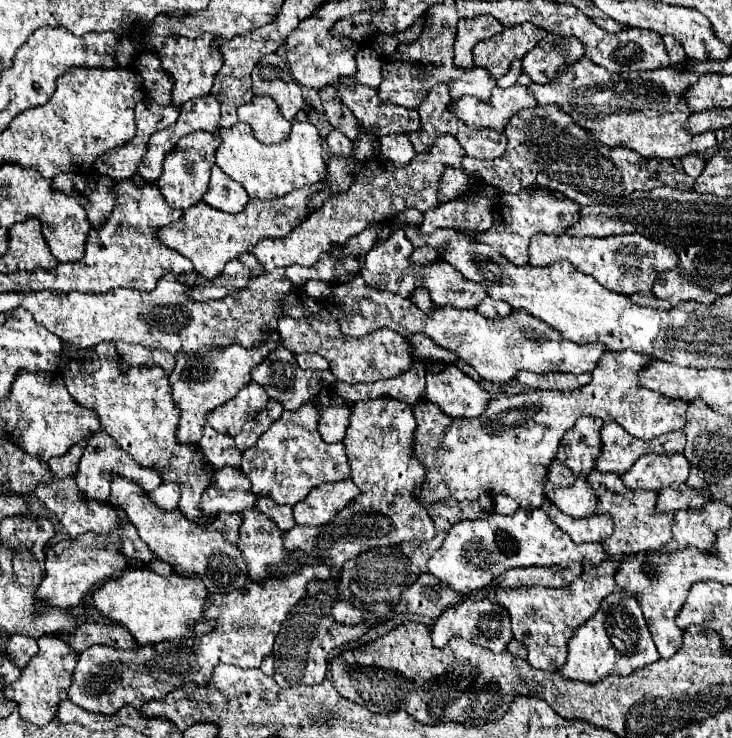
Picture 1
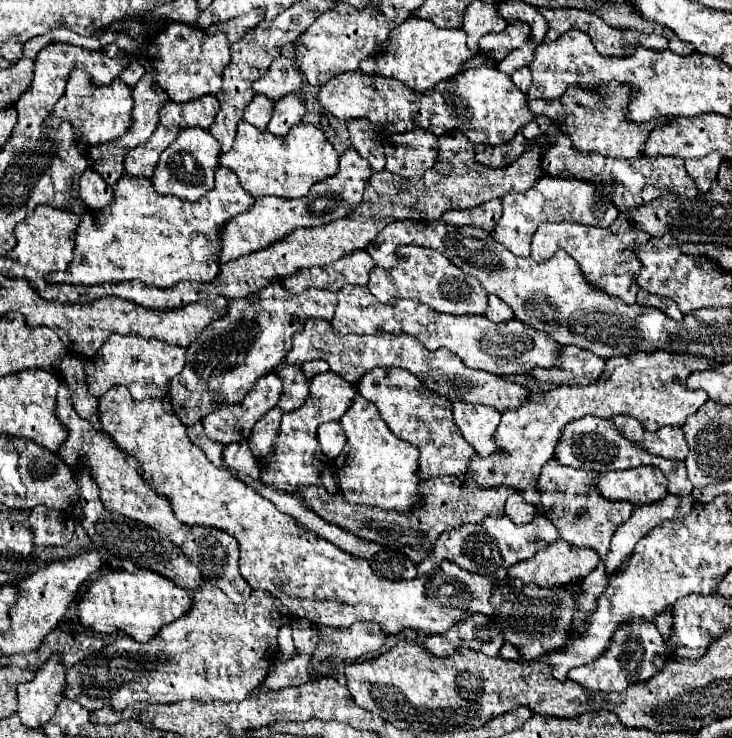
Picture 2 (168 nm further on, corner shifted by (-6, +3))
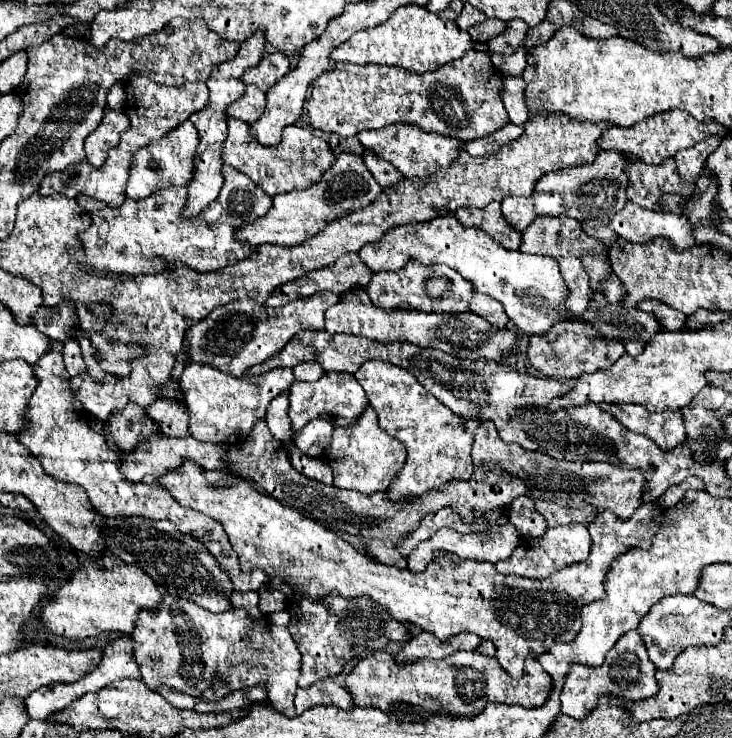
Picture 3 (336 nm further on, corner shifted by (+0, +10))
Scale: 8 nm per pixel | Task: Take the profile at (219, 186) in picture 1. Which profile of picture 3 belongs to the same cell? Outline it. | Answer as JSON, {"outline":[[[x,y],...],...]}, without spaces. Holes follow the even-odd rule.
{"outline":[[[224,164],[222,176],[224,184],[216,202],[208,204],[208,208],[192,218],[182,214],[188,204],[188,192],[180,186],[168,186],[142,200],[126,198],[118,208],[92,212],[90,228],[80,232],[88,266],[104,274],[160,274],[160,270],[172,270],[172,266],[180,262],[192,266],[192,270],[208,272],[220,270],[220,266],[228,266],[252,254],[252,246],[234,240],[234,230],[266,214],[272,206],[272,198],[232,166]]]}

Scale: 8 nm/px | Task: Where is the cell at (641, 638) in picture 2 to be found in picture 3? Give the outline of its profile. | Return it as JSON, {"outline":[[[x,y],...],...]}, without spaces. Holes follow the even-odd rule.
{"outline":[[[636,630],[624,634],[624,638],[620,638],[620,642],[616,642],[616,646],[612,648],[612,654],[616,654],[616,666],[612,666],[614,660],[610,656],[604,660],[602,666],[596,666],[596,668],[580,666],[580,664],[570,666],[566,674],[566,684],[560,694],[562,714],[580,720],[580,718],[586,718],[594,710],[598,696],[620,696],[626,700],[642,700],[658,692],[658,684],[654,678],[656,666],[648,658],[646,646]]]}

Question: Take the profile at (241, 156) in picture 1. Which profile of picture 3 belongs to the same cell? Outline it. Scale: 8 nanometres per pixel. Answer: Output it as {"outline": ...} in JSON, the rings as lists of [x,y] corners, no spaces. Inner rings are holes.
{"outline":[[[228,118],[228,138],[222,146],[222,162],[246,174],[268,196],[282,192],[304,190],[320,180],[320,176],[334,164],[334,154],[326,140],[314,136],[308,128],[290,124],[284,128],[282,140],[274,146],[262,146],[250,134],[250,126],[238,118]]]}

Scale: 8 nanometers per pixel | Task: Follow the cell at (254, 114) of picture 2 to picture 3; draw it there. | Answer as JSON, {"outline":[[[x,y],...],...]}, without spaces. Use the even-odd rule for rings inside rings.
{"outline":[[[248,86],[244,96],[228,106],[228,116],[234,116],[238,120],[252,124],[262,116],[264,106],[266,106],[266,94],[256,86]]]}

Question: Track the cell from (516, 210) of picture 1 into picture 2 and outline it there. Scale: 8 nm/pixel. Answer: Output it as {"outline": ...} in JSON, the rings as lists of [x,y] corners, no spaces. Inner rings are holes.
{"outline":[[[546,175],[538,179],[538,183],[526,193],[506,193],[502,197],[502,205],[504,205],[504,211],[492,237],[500,245],[516,253],[518,257],[530,255],[530,241],[534,235],[534,229],[544,221],[552,221],[552,223],[574,221],[590,227],[610,227],[620,215],[618,207],[608,197],[596,195],[596,187],[590,181],[582,181],[574,177]]]}

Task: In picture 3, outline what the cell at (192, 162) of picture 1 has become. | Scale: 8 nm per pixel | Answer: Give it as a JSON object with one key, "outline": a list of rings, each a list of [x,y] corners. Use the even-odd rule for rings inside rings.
{"outline":[[[182,122],[176,130],[170,130],[158,142],[138,150],[132,158],[132,170],[126,186],[126,196],[132,200],[146,198],[160,188],[166,186],[188,186],[192,178],[192,156],[196,154],[196,146],[200,144],[200,134],[192,122]]]}

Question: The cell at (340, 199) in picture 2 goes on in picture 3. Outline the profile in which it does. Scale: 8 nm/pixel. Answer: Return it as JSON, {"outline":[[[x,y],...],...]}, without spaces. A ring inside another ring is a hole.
{"outline":[[[342,152],[334,166],[324,172],[324,176],[312,184],[306,190],[292,190],[286,194],[278,194],[272,200],[272,208],[268,214],[256,218],[254,222],[244,224],[236,230],[236,240],[240,244],[260,246],[260,244],[282,244],[282,246],[296,246],[310,238],[312,234],[318,234],[324,224],[342,218],[358,208],[368,206],[376,196],[382,192],[380,184],[374,180],[374,176],[364,166],[362,158],[358,154]]]}

